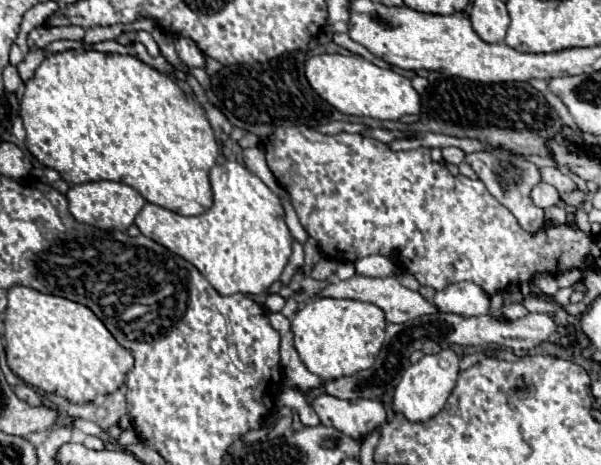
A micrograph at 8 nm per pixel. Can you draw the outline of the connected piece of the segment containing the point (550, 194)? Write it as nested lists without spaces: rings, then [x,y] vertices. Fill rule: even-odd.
[[[540,182],[534,190],[532,190],[532,202],[540,208],[550,208],[550,206],[556,206],[558,202],[562,202],[562,198],[558,196],[558,190],[546,182]]]

